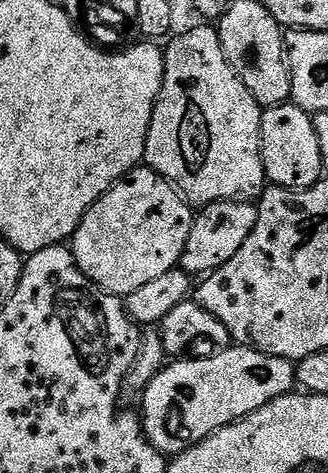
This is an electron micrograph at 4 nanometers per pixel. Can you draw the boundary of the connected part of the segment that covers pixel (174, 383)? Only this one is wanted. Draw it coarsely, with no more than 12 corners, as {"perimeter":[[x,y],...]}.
{"perimeter":[[229,345],[144,390],[142,426],[181,455],[297,386],[293,360]]}

